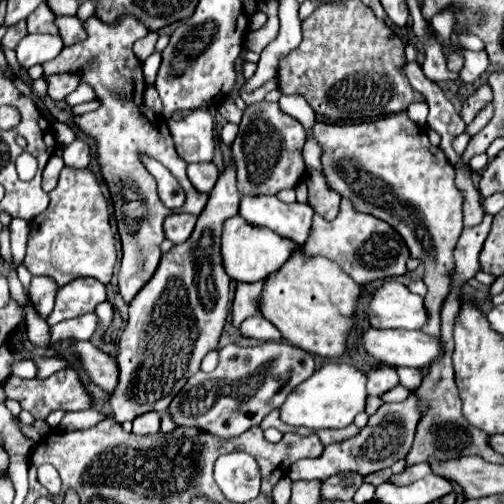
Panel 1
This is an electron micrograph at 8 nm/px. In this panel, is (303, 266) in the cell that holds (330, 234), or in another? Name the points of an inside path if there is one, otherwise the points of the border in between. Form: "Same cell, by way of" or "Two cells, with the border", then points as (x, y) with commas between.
Two cells, with the border (301, 250), (310, 257), (324, 256), (335, 261), (344, 270), (344, 273), (347, 273), (361, 286)

